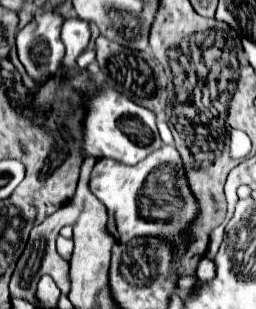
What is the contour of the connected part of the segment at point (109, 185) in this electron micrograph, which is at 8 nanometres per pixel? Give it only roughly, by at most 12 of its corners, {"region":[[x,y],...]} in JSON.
{"region":[[175,146],[135,166],[101,158],[91,190],[119,242],[167,240],[173,268],[199,202]]}

